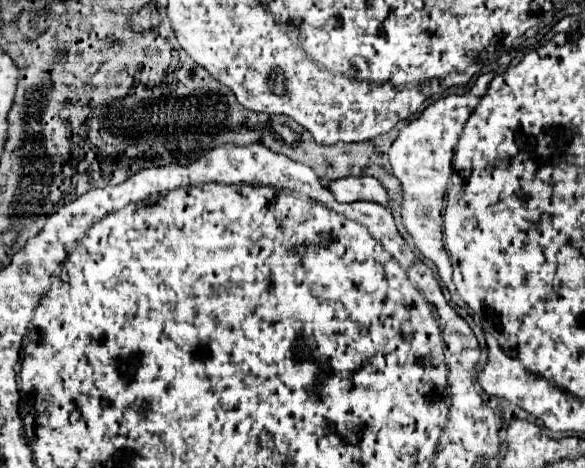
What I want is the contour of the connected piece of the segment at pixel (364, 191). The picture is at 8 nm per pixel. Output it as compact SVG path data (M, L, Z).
M348 176L340 180L332 180L328 184L332 194L338 202L358 202L358 200L370 200L382 206L390 206L392 200L386 192L386 188L380 184L380 180L372 176Z

